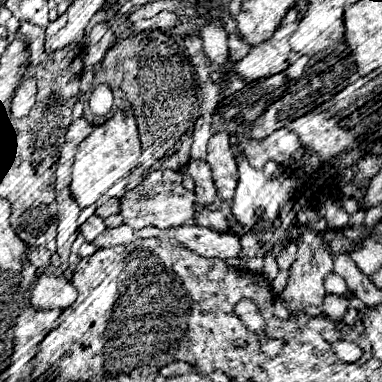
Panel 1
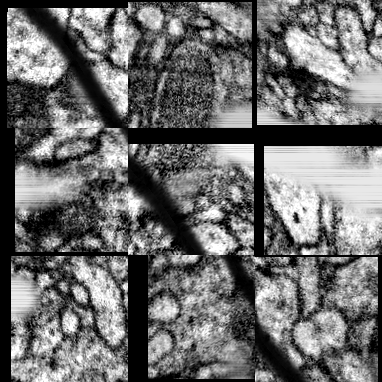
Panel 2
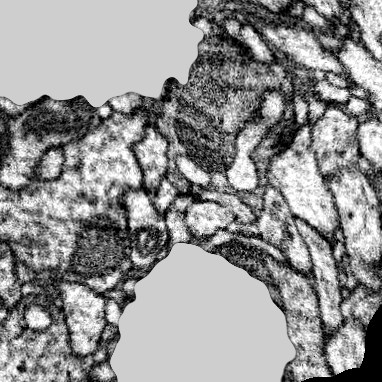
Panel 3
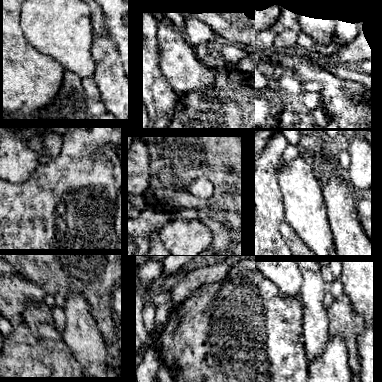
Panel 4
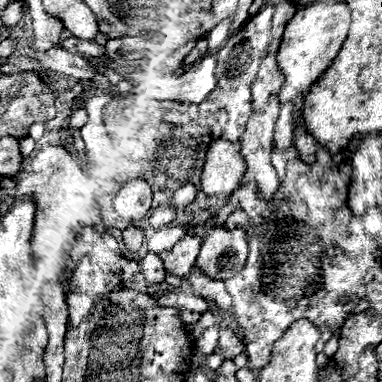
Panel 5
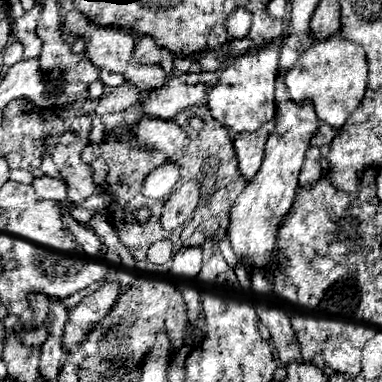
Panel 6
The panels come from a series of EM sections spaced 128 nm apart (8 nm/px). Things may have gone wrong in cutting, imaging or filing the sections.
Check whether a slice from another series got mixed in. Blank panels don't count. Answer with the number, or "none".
none

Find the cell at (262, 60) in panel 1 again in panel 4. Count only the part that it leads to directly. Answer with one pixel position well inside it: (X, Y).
(117, 93)

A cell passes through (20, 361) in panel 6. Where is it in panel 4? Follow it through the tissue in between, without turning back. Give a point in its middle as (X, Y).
(345, 322)

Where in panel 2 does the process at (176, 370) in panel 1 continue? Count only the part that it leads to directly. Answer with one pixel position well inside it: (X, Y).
(209, 372)

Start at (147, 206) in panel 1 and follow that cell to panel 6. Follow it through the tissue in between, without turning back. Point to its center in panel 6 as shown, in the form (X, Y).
(185, 265)

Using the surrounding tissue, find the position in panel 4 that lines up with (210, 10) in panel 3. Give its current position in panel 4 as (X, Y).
(224, 29)

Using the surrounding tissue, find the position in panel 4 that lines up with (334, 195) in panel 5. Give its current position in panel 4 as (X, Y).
(39, 167)

